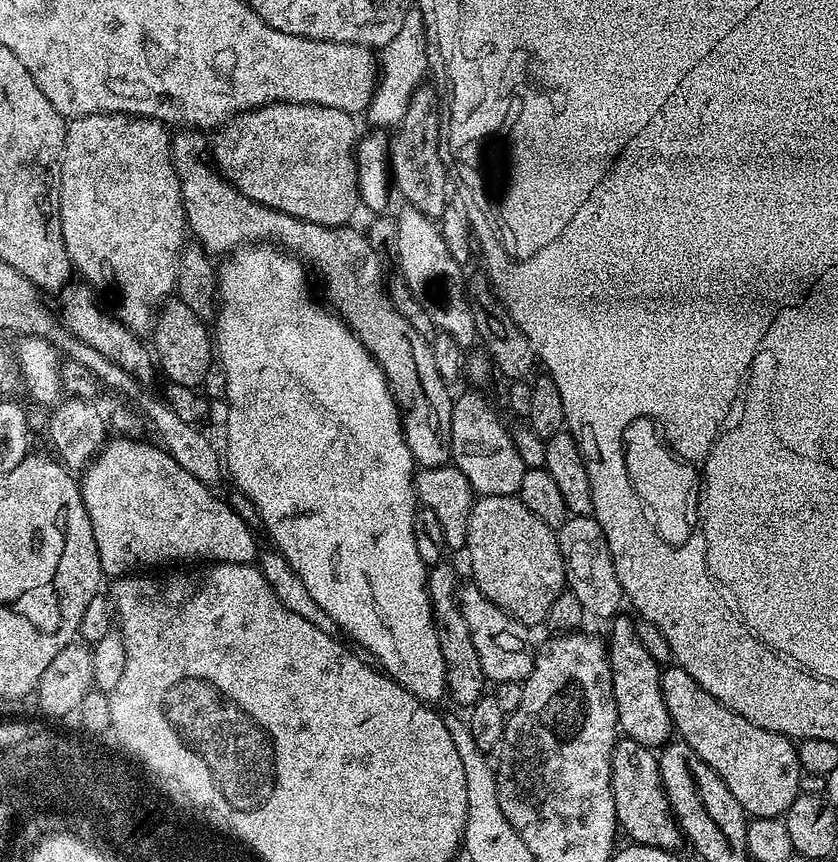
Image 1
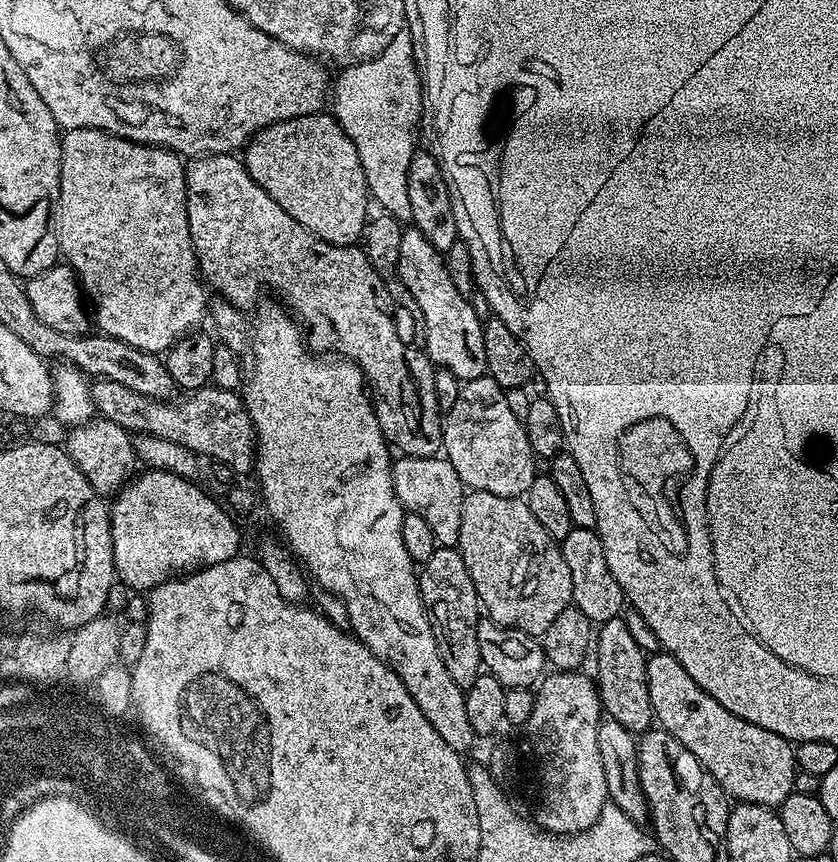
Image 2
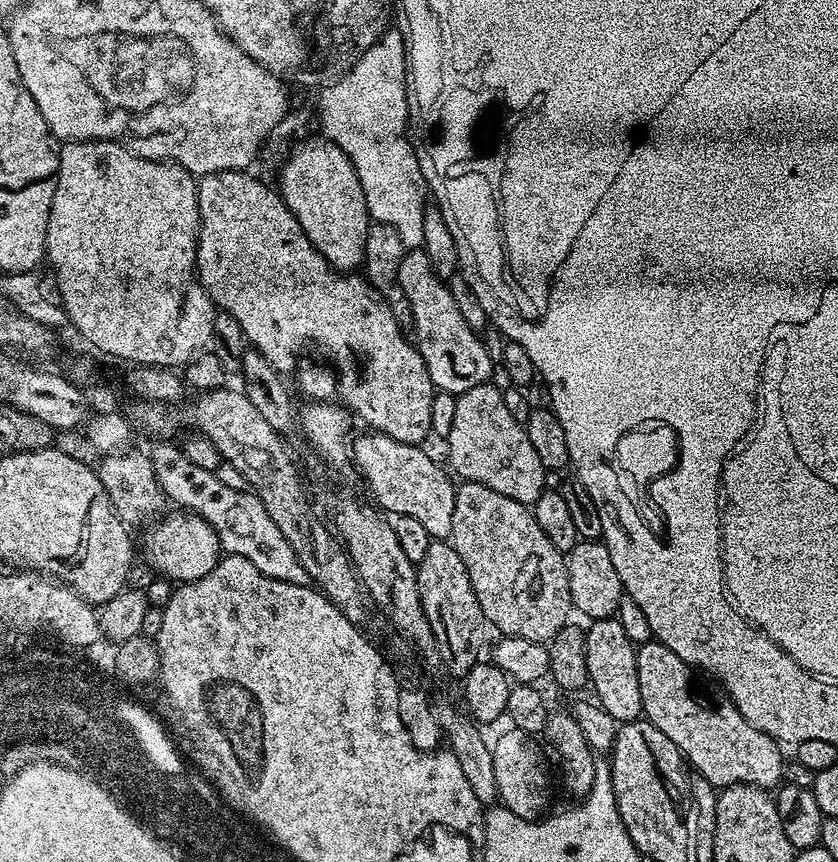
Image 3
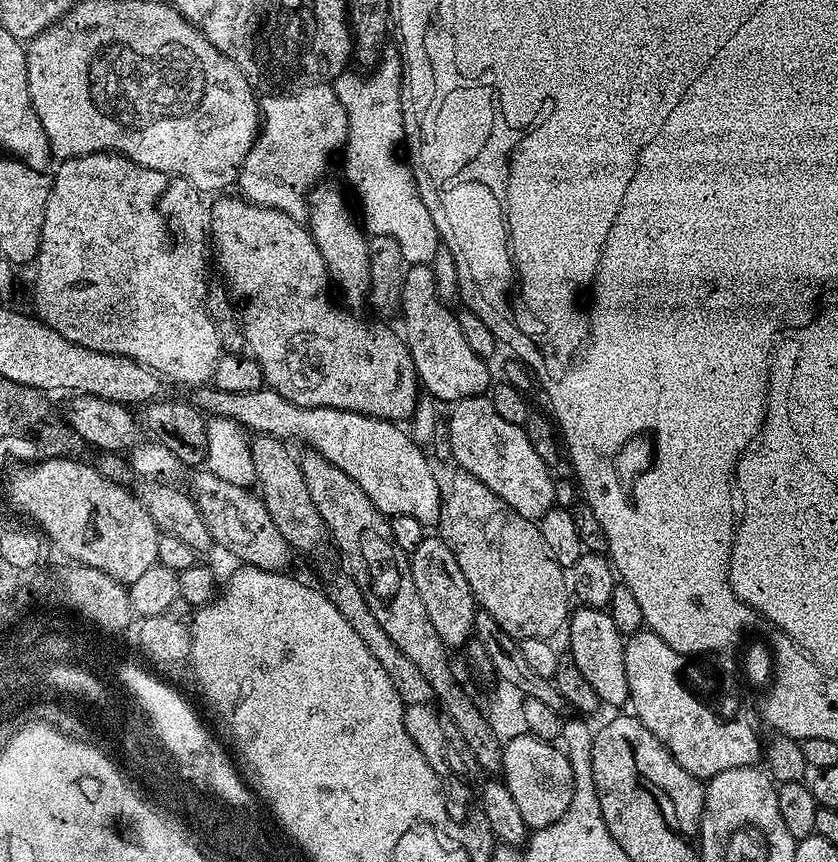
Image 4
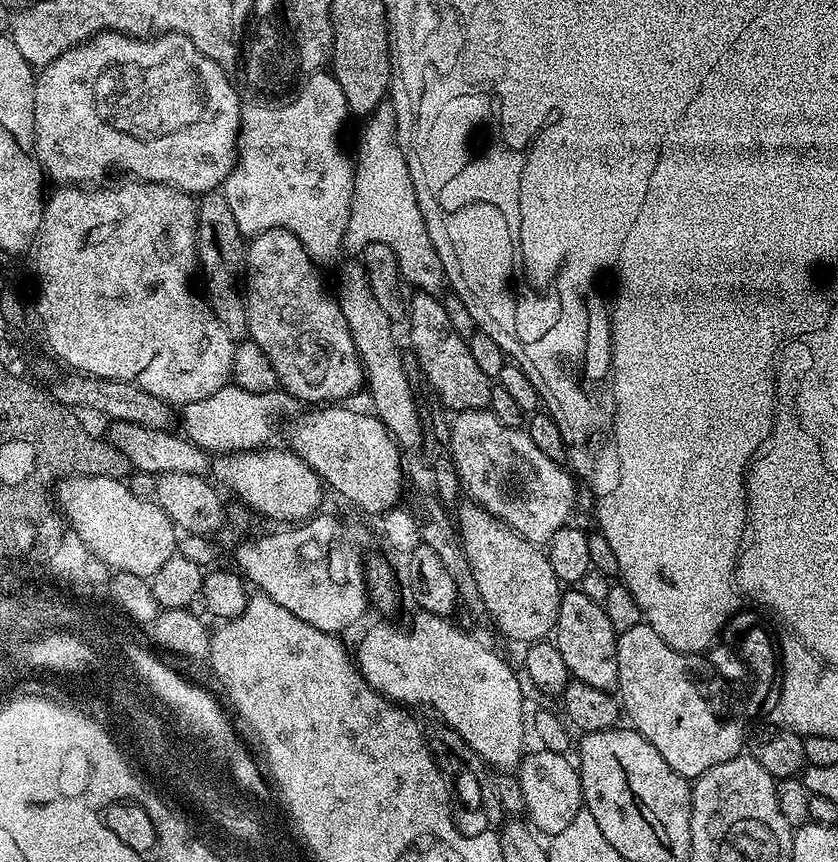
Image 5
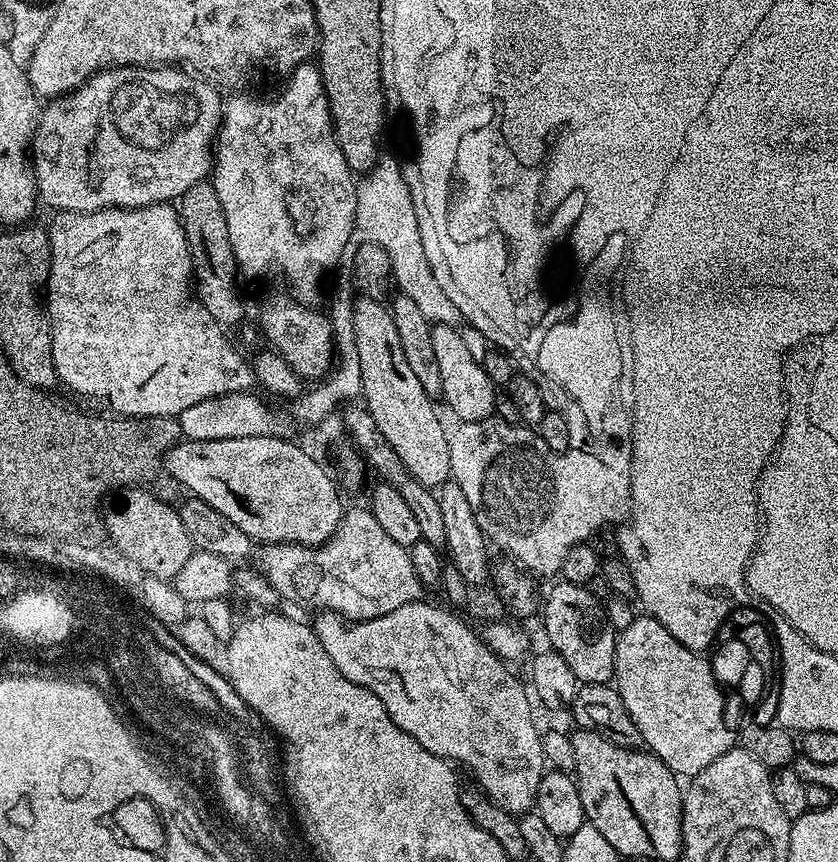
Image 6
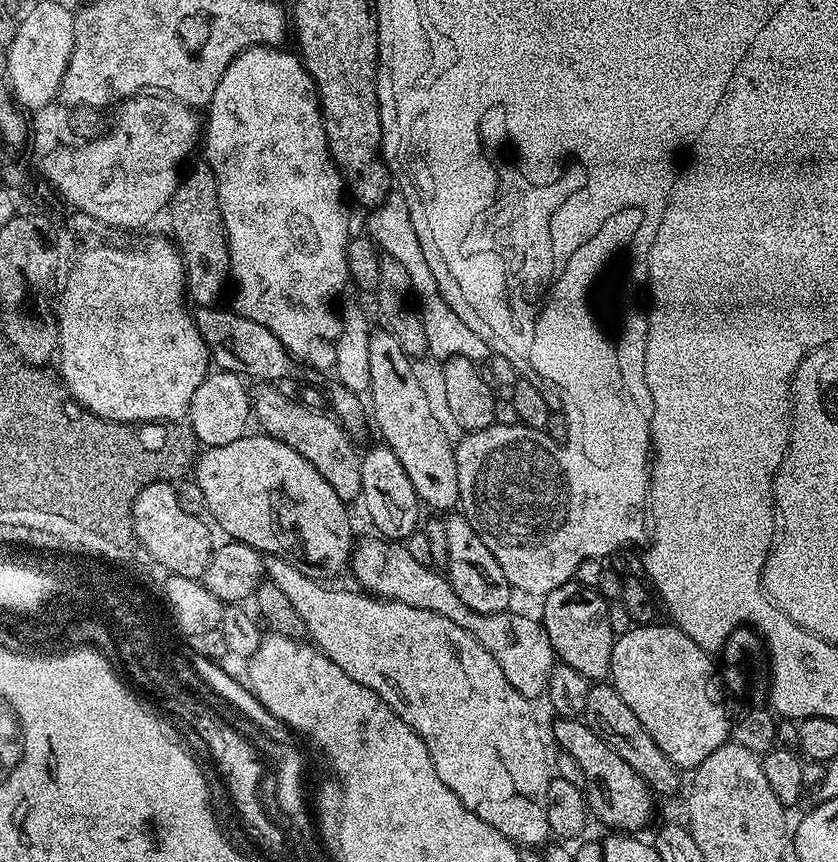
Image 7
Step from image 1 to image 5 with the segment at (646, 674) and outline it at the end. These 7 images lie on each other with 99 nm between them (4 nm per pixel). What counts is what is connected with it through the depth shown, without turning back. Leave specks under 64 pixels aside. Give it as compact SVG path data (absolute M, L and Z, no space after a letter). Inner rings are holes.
M568 590L561 595L554 629L554 643L558 654L562 654L562 662L566 662L569 673L575 679L607 693L617 691L617 635L614 626L610 626L610 618L606 618L603 603L591 600L581 590Z

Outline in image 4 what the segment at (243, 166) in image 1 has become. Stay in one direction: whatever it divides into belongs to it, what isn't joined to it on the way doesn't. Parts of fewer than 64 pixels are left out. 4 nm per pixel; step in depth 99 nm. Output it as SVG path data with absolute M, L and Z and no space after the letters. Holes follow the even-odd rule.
M325 183L310 200L310 231L312 240L320 247L320 253L328 271L328 279L335 295L338 297L339 303L349 310L360 310L360 307L366 304L366 301L369 299L369 237L366 235L365 229L362 227L354 208L354 213L352 213L352 208L348 205L347 198L334 185L327 184Z

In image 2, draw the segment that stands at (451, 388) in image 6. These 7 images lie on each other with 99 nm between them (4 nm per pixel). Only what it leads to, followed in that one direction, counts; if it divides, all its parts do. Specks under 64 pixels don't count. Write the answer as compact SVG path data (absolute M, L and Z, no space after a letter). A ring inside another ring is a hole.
M414 226L404 228L396 275L402 286L410 290L416 303L416 312L424 319L425 340L422 348L433 365L437 369L445 368L450 375L457 376L460 382L485 375L488 363L482 316L476 313L475 306L471 304L473 301L462 295L458 286L454 286L442 253L426 240L426 234Z

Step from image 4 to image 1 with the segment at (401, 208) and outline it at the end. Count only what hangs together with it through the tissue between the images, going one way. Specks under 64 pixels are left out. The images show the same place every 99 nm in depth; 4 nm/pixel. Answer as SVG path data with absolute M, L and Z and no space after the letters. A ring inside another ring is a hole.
M416 6L409 8L406 19L394 38L379 53L376 92L368 104L366 119L380 130L395 129L404 120L416 89L425 83L429 71L427 56L427 32L423 14ZM425 76L425 80L424 80ZM380 127L380 128L379 128Z

